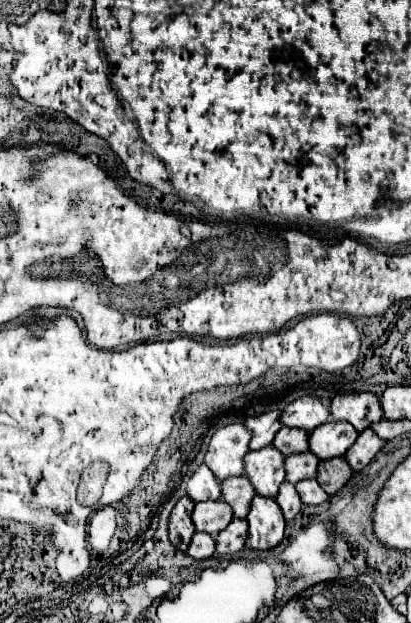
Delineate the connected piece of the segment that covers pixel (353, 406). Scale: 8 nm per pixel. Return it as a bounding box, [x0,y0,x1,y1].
[331,393,383,433]

